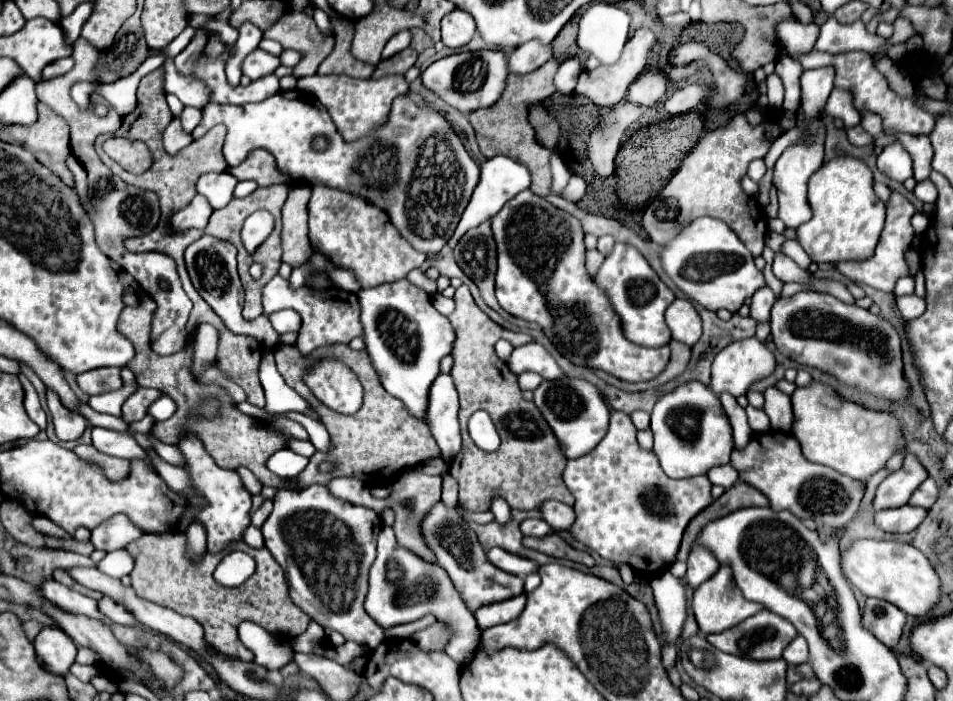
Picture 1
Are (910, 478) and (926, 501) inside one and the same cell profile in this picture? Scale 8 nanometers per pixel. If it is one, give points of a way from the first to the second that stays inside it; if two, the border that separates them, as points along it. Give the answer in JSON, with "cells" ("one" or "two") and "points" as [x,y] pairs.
{"cells":"two","points":[[908,504],[909,499],[913,494],[913,491],[917,489],[917,487],[923,481],[925,481],[925,479],[928,479],[928,477]]}

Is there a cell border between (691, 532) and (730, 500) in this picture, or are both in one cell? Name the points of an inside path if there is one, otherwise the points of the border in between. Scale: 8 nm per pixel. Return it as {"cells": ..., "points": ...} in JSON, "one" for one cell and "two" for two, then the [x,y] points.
{"cells":"one","points":[[711,512]]}

